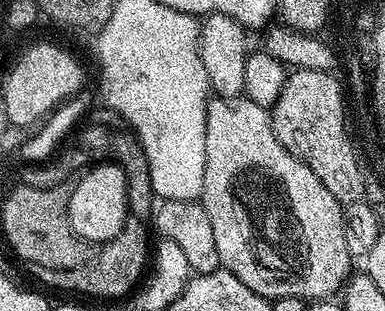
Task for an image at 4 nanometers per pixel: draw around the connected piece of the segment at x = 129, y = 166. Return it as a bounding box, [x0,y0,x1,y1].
[25,125,157,223]

